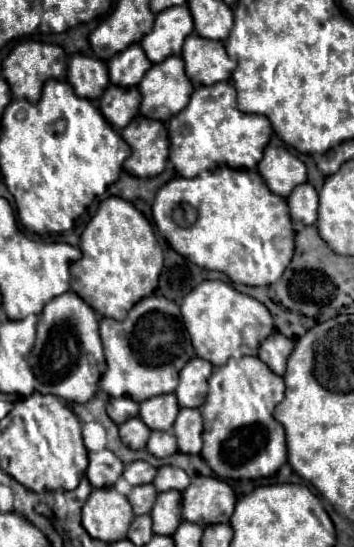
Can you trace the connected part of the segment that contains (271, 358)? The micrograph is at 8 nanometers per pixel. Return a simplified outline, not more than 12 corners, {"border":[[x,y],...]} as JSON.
{"border":[[272,333],[260,345],[258,357],[284,375],[294,339]]}

